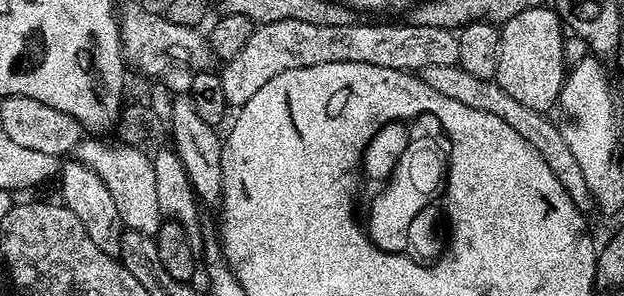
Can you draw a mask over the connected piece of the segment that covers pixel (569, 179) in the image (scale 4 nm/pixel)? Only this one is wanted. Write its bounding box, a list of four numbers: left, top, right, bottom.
[420,65,596,215]

